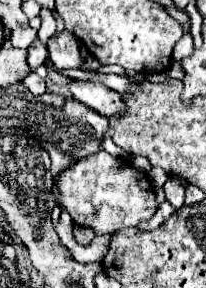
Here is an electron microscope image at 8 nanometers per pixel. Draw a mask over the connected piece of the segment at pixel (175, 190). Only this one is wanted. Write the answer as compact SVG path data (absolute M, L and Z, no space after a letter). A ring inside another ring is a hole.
M169 177L169 181L163 185L163 191L165 191L167 201L169 201L175 209L179 209L179 207L183 205L183 201L185 201L185 183L183 183L183 179L179 179L179 177Z

